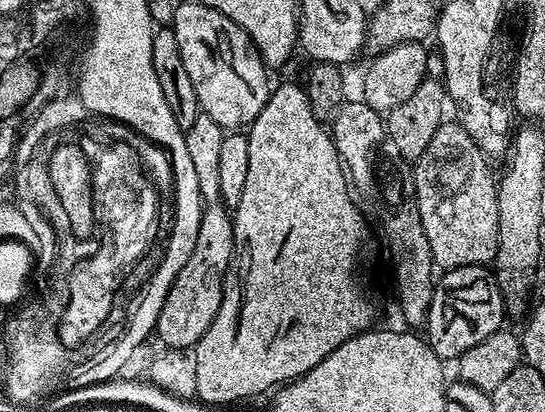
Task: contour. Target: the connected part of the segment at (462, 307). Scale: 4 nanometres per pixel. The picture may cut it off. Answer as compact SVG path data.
M466 265L446 270L441 276L428 311L425 337L437 356L453 361L502 328L505 308L497 279L486 266Z

